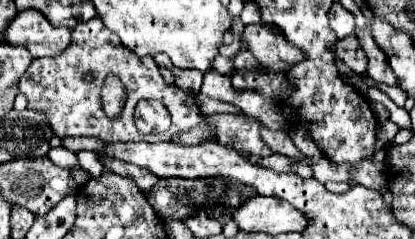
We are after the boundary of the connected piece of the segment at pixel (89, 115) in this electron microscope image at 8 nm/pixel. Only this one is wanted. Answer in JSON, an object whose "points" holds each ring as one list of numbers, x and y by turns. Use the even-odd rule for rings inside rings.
{"points":[[98,17,74,27,72,43,62,55,34,59,28,71,20,77,20,91,28,97,28,107,44,109,48,113,50,125,58,137,90,135,100,137,108,143,144,141,144,137,136,137,138,133,134,131,132,121,134,107,140,99,156,99,168,107,172,115,172,135,190,131,202,123,202,113,196,105,196,97,176,85,164,83,154,57,138,57,128,51,120,43,118,35,106,29],[88,73,94,77,94,81,84,81],[108,73,118,75,126,87,126,107,122,107,122,115,118,115,118,119,106,119,106,113,102,111,100,91]]}

